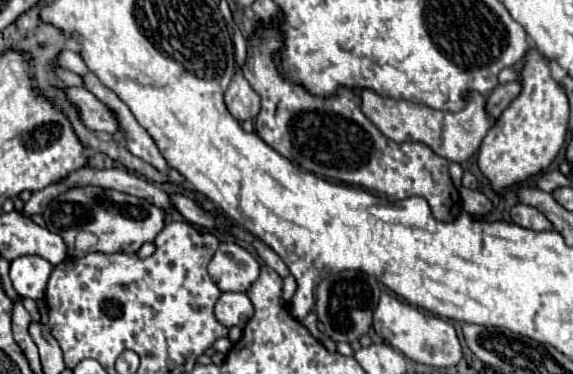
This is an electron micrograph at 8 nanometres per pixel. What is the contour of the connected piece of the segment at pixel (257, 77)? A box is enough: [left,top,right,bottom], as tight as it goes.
[243,27,461,223]

